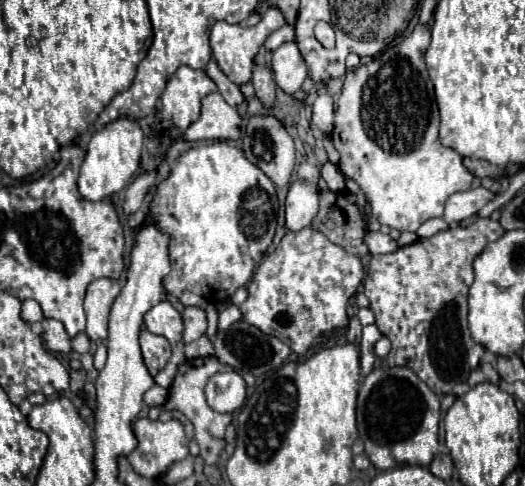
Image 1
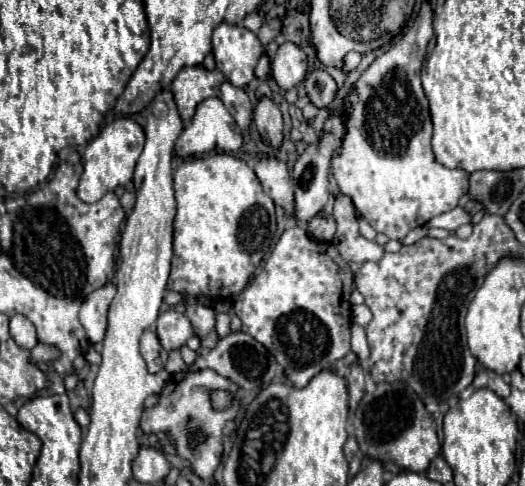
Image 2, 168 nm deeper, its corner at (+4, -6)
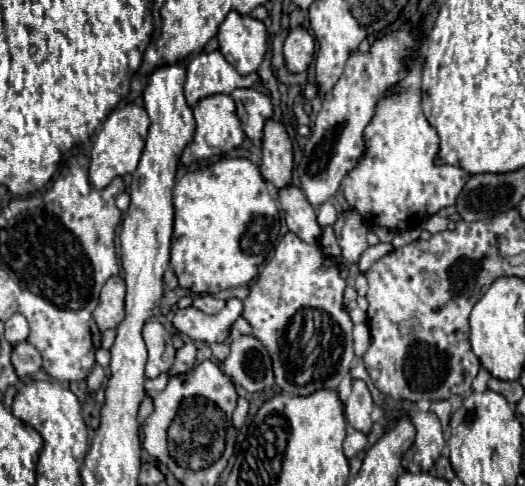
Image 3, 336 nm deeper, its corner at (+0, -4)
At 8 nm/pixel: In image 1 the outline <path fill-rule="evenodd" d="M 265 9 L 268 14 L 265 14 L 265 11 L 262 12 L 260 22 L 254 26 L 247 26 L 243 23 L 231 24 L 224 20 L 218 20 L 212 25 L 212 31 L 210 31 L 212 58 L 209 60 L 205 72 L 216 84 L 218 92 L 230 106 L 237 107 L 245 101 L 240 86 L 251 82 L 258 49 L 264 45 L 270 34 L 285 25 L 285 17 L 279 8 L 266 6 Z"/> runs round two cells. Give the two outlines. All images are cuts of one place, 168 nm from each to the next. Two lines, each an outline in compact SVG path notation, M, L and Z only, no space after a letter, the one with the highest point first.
M266 6L265 9L268 14L265 14L265 11L262 12L260 22L254 26L247 26L243 23L231 24L224 20L218 20L212 25L212 31L210 31L211 57L216 60L218 67L227 78L239 86L251 82L255 57L258 54L258 49L264 45L266 38L285 25L285 17L279 8Z
M209 60L205 69L206 74L213 80L220 92L221 96L226 100L230 106L237 107L245 101L245 96L242 94L239 84L234 84L229 78L220 70L216 60Z

